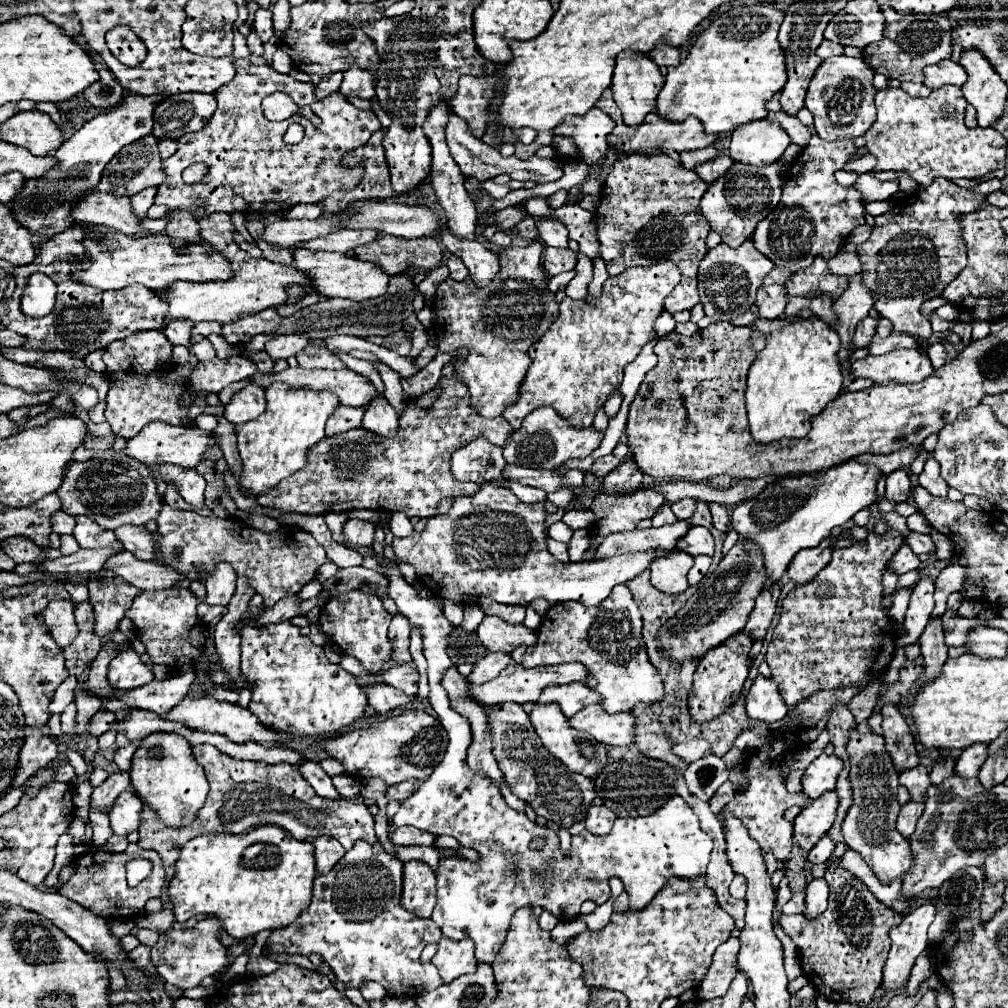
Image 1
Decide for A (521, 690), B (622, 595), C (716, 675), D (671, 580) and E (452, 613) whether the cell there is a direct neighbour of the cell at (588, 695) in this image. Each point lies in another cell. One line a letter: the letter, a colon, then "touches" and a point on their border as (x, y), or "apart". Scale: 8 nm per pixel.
A: touches (558, 685)
B: touches (595, 690)
C: apart
D: apart
E: apart

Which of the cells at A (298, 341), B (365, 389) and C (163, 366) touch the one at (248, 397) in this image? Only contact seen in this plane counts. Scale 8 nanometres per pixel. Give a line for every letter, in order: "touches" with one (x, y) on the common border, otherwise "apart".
A: apart
B: touches (259, 384)
C: apart

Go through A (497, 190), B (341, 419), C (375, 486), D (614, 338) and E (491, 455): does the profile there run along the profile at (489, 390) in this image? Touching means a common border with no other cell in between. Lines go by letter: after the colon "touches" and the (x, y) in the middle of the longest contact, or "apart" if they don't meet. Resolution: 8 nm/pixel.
A: apart
B: apart
C: touches (469, 400)
D: touches (531, 358)
E: apart

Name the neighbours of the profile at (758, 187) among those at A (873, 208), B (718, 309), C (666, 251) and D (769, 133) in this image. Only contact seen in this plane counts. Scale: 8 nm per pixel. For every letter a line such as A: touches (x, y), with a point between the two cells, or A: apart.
A: apart
B: touches (735, 247)
C: touches (701, 212)
D: touches (756, 166)

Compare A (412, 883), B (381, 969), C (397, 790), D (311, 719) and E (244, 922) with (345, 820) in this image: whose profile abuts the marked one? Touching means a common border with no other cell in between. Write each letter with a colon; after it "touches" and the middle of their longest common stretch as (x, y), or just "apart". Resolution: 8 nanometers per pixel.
A: apart
B: touches (361, 839)
C: apart
D: apart
E: touches (265, 826)

